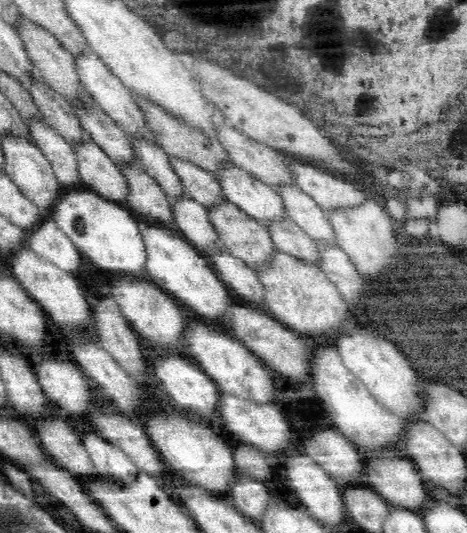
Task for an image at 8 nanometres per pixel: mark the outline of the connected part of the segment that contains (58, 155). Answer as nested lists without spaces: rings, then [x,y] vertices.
[[[30,121],[27,125],[34,145],[43,152],[65,189],[82,186],[73,147],[43,121]]]

